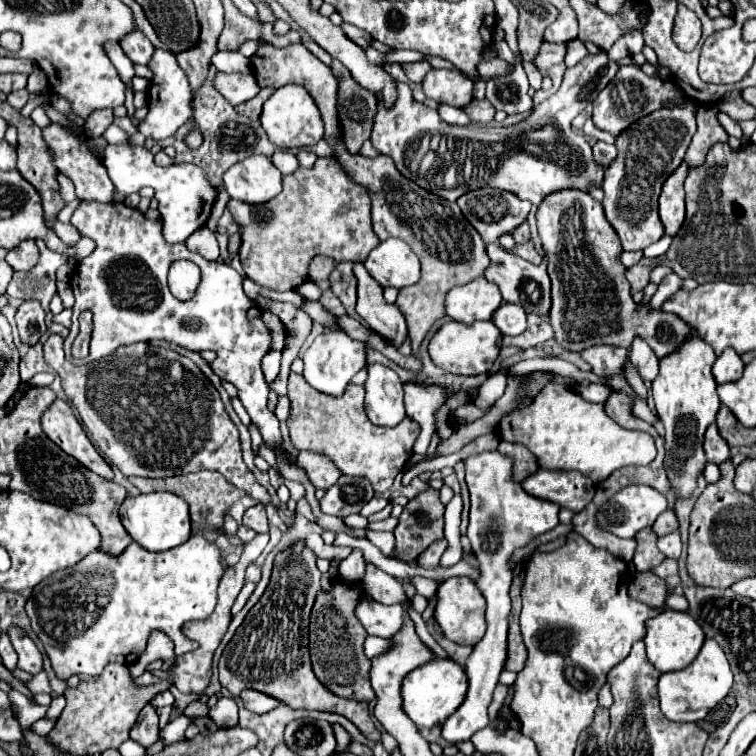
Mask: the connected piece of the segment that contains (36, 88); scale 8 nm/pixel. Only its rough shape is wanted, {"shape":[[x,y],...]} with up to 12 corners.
{"shape":[[42,68],[28,76],[28,92],[36,94],[48,86]]}

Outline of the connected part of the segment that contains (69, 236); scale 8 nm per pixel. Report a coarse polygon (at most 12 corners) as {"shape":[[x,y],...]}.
{"shape":[[58,218],[52,230],[66,242],[80,240],[78,230],[72,224],[64,224]]}

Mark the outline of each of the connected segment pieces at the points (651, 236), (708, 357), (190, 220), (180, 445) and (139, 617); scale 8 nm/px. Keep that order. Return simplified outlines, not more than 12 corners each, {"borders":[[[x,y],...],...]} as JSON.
{"borders":[[[696,104],[616,138],[604,212],[624,250],[664,236],[658,196],[696,132]],[[692,330],[652,382],[670,488],[690,498],[720,400]],[[130,140],[106,146],[116,202],[154,188],[164,238],[206,226],[218,192],[196,164],[156,166]],[[136,342],[44,358],[124,476],[216,470],[262,504],[190,358]],[[200,534],[166,552],[90,552],[26,614],[58,678],[176,656],[226,570]]]}

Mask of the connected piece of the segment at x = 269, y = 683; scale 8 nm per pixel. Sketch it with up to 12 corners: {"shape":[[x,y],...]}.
{"shape":[[304,542],[222,652],[220,684],[342,714],[380,742],[368,702],[312,672],[320,570]]}

